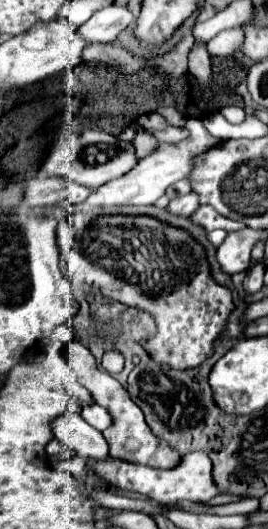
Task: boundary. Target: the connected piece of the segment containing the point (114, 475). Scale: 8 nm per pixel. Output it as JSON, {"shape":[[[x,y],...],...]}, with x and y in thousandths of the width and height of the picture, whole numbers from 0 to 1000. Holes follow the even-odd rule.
{"shape":[[[713,854],[683,862],[683,877],[646,888],[586,888],[563,881],[526,881],[526,877],[489,877],[459,873],[437,866],[392,866],[392,870],[332,870],[332,881],[347,885],[354,904],[429,919],[437,926],[459,930],[519,930],[556,938],[563,945],[608,949],[608,953],[646,953],[668,945],[713,945],[713,949],[772,949],[795,938],[817,934],[817,922],[795,911],[795,877],[772,854]],[[384,900],[384,904],[377,904]],[[735,941],[735,945],[720,945]]]}

